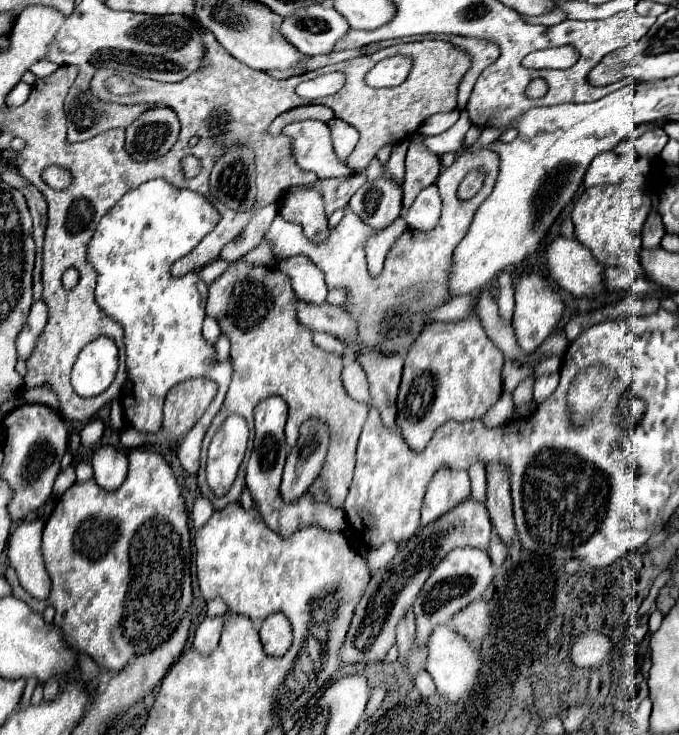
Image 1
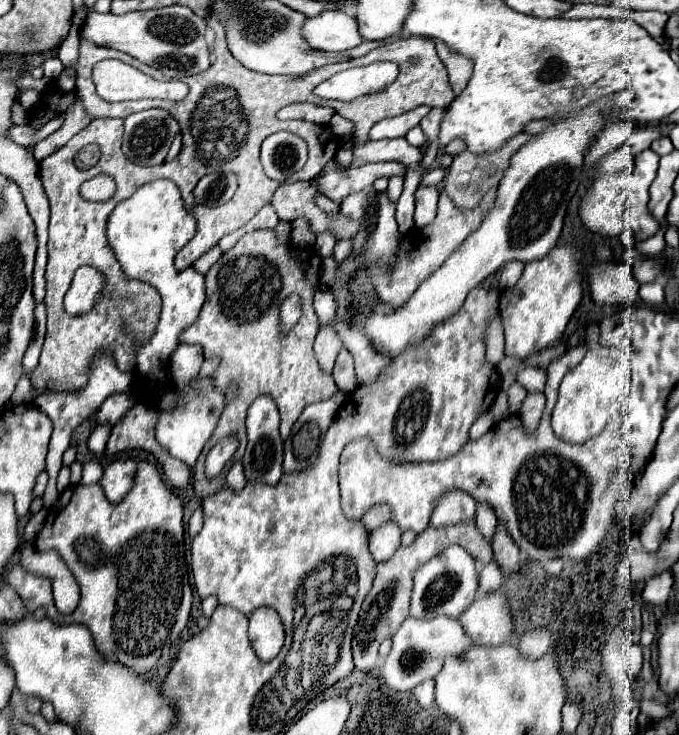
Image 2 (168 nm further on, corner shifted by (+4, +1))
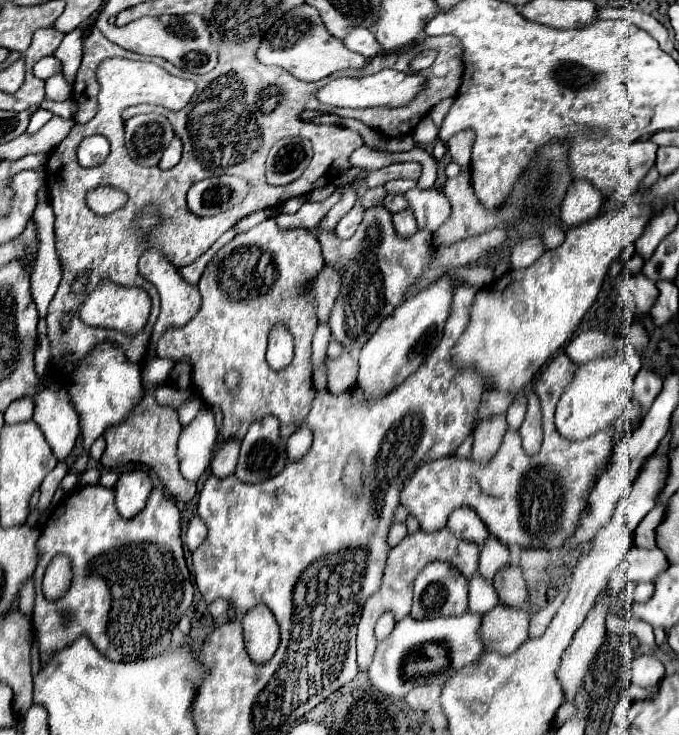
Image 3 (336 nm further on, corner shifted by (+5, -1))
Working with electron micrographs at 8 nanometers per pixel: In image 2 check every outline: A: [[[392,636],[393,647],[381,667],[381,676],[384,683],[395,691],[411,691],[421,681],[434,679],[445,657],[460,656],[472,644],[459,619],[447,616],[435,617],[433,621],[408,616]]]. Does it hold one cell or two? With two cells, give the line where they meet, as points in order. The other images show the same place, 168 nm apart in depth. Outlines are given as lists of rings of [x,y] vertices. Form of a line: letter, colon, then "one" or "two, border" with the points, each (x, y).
A: one

